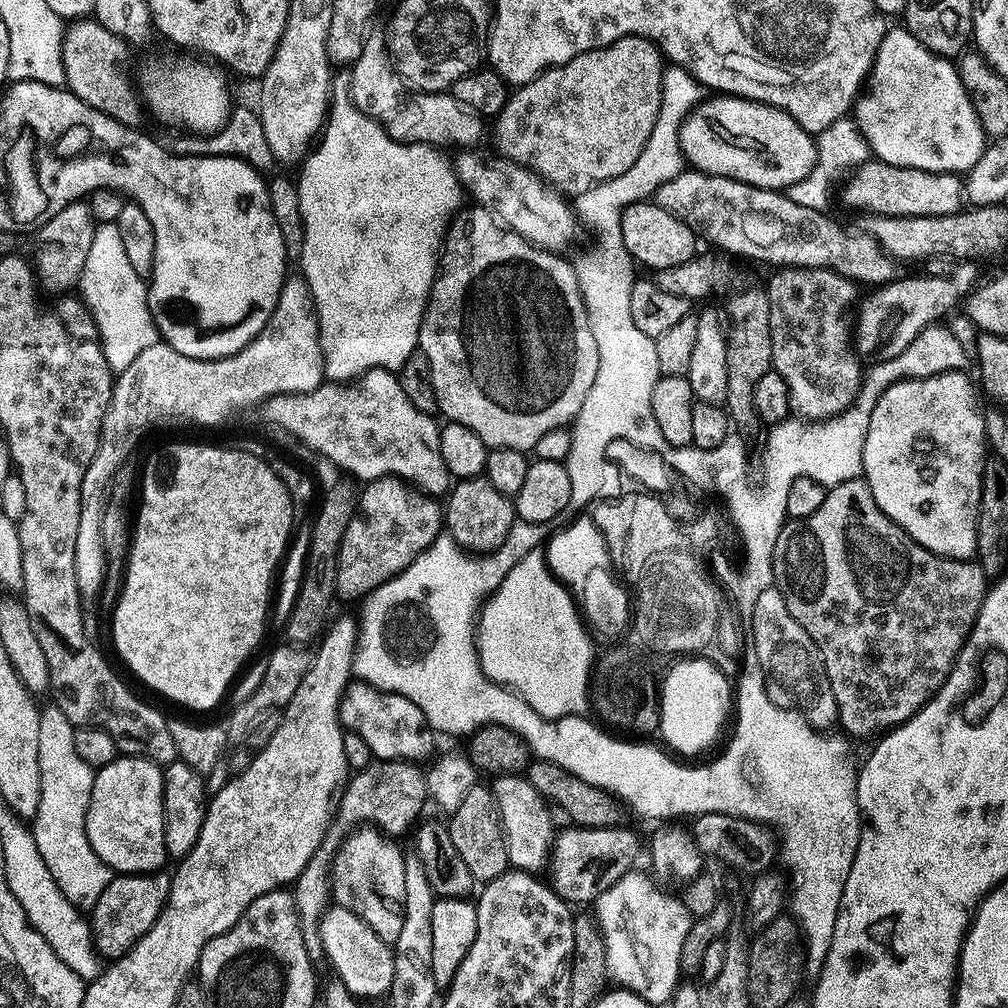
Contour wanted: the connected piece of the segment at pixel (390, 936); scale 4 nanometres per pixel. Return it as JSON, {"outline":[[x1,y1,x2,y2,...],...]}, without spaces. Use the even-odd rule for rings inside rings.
{"outline":[[360,826,344,840,344,845,336,852,336,857,330,860,331,899,337,905,347,908,358,916,385,944,395,945,402,930,404,911,409,907,408,872,404,869,404,856,395,839,389,838,375,826]]}

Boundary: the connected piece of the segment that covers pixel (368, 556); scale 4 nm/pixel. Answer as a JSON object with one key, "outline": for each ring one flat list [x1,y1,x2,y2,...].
{"outline":[[383,476,380,480,370,480,363,485,358,496,358,507,352,517,350,526,346,526,346,534,342,538,339,556,354,558,354,574,358,578,373,578,375,585,392,581,404,568,423,551,426,551,436,536,442,532,442,504,419,488,412,487,407,480,399,480,396,476]]}

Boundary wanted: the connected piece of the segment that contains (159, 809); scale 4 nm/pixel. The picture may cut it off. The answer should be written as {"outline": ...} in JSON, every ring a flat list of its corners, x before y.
{"outline":[[124,754,95,771,87,808,87,837,108,867,118,874,137,875,163,869,169,854,164,834,164,781,161,765,146,756]]}

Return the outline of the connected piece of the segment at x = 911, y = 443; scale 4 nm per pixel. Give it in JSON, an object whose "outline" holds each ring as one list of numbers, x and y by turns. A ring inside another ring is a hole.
{"outline":[[957,370,890,385,880,395,876,409,870,414,862,450,862,479,881,510,926,550,950,560,973,559,978,548,976,519,986,459,986,437,982,403,976,397,977,385,974,380,972,385,968,374],[952,508,968,516,968,548,952,548]]}

